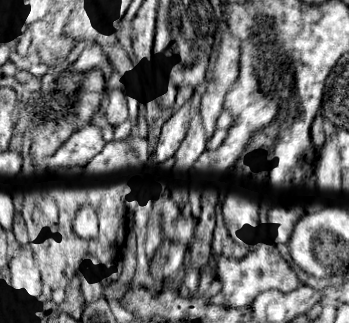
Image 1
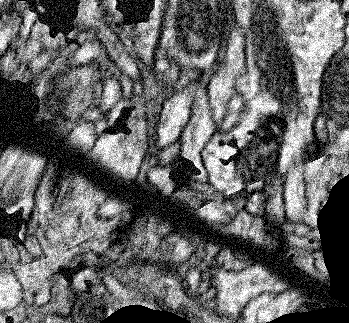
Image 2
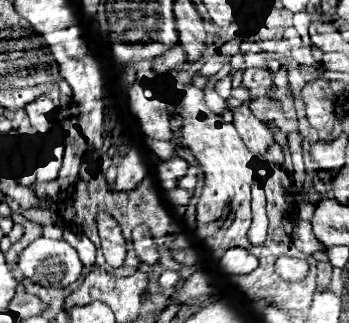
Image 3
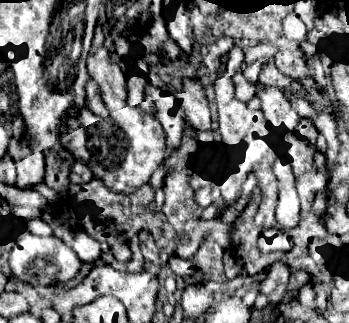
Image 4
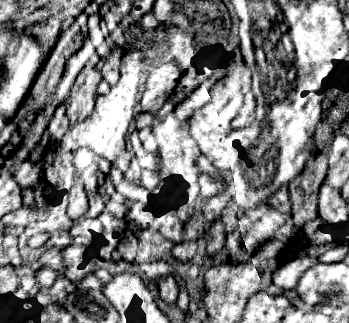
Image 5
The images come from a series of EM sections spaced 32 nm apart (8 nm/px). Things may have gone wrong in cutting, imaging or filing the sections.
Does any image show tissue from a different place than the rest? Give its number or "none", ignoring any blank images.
none

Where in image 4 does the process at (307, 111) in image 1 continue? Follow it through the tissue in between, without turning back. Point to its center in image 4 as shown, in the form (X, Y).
(50, 35)

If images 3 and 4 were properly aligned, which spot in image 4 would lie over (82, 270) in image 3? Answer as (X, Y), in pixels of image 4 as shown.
(83, 268)

